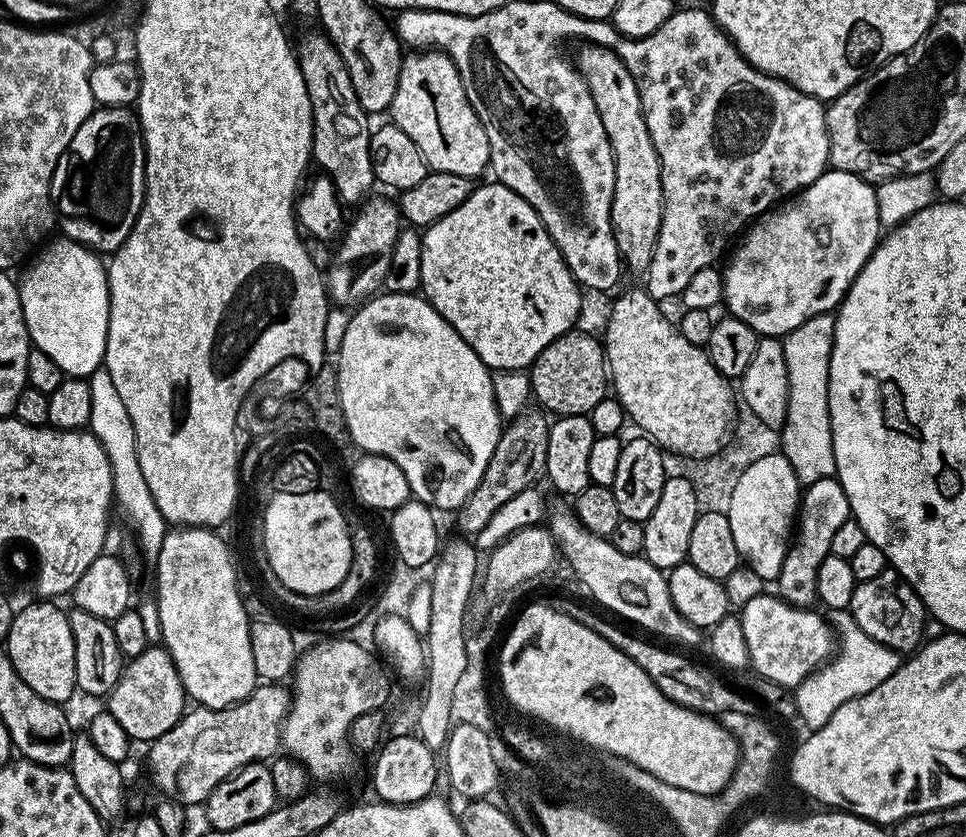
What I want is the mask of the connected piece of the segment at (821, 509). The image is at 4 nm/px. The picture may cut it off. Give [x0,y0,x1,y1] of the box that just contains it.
[780,476,852,608]

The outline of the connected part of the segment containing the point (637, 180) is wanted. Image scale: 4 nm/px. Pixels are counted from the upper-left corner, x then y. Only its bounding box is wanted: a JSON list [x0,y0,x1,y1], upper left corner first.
[574,43,664,273]

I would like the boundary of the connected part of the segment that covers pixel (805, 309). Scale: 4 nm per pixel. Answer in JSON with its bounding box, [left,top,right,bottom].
[722,170,882,338]

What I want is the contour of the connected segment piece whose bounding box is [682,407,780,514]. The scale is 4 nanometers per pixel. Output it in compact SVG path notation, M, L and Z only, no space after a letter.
M741 407L732 441L718 454L708 456L704 460L688 460L685 468L682 468L682 474L694 486L694 494L698 494L701 512L727 514L730 510L730 498L734 495L734 486L738 486L738 478L742 478L744 471L749 466L754 466L754 462L779 451L779 431L766 426L766 422L762 422L762 418L758 418L758 414Z

